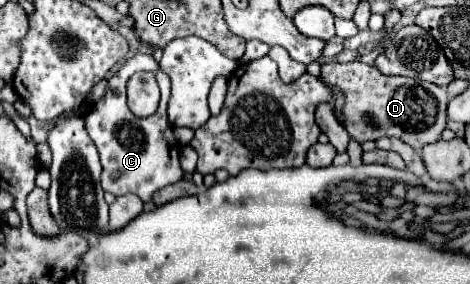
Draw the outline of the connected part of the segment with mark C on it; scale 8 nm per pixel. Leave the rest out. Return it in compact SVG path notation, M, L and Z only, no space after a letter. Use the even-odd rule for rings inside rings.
M135 55L131 57L117 75L109 79L109 91L101 101L97 101L91 111L85 115L85 129L89 137L93 139L101 165L101 185L105 191L119 195L135 193L141 201L151 201L153 193L157 189L163 189L171 183L177 183L183 177L181 165L179 165L179 141L173 135L173 129L167 121L167 101L171 97L171 79L165 71L159 69L159 63L151 55ZM137 71L149 71L155 75L157 85L161 89L161 101L155 115L139 119L135 117L127 107L127 81Z

